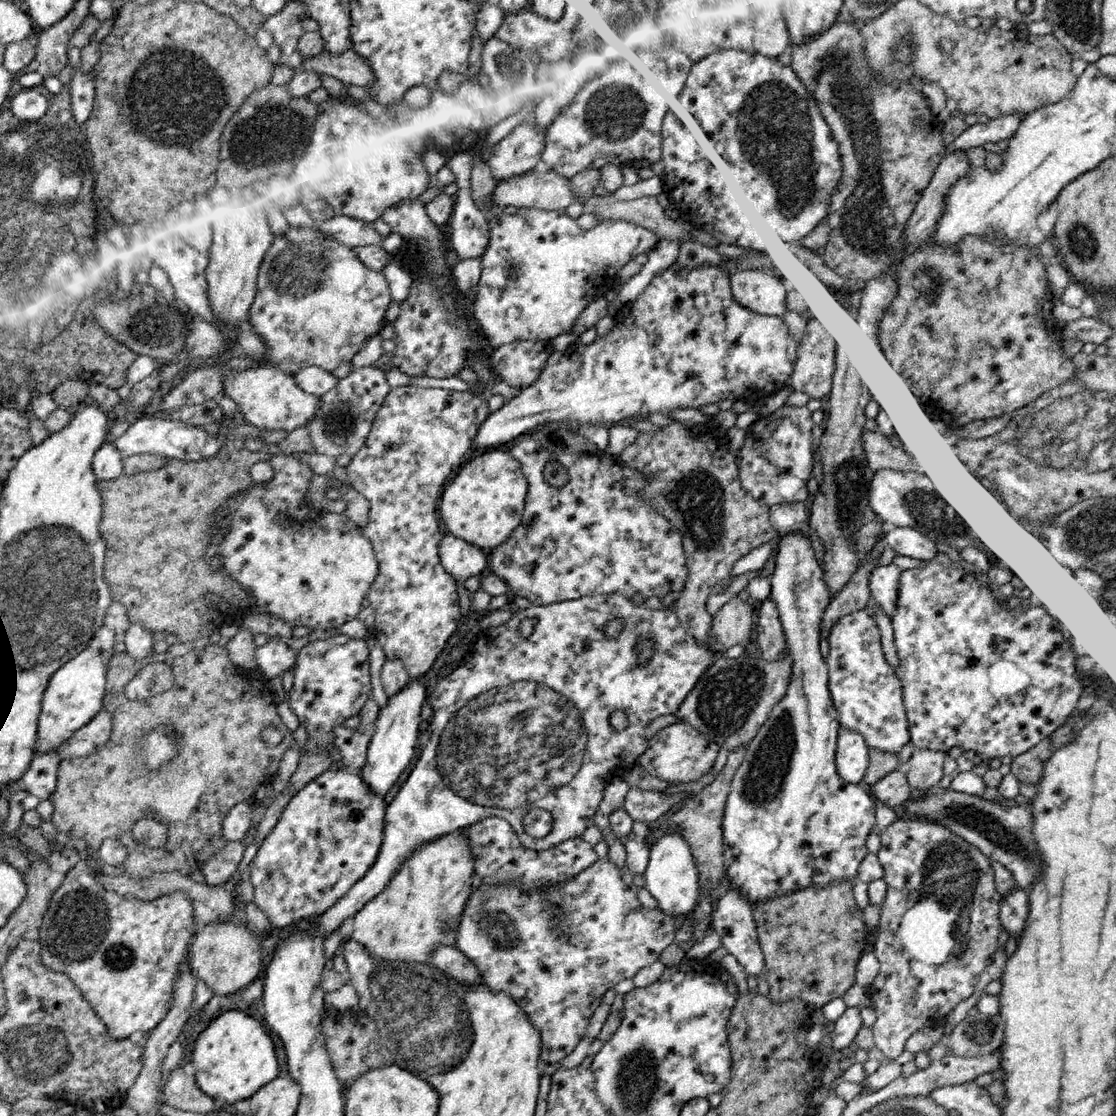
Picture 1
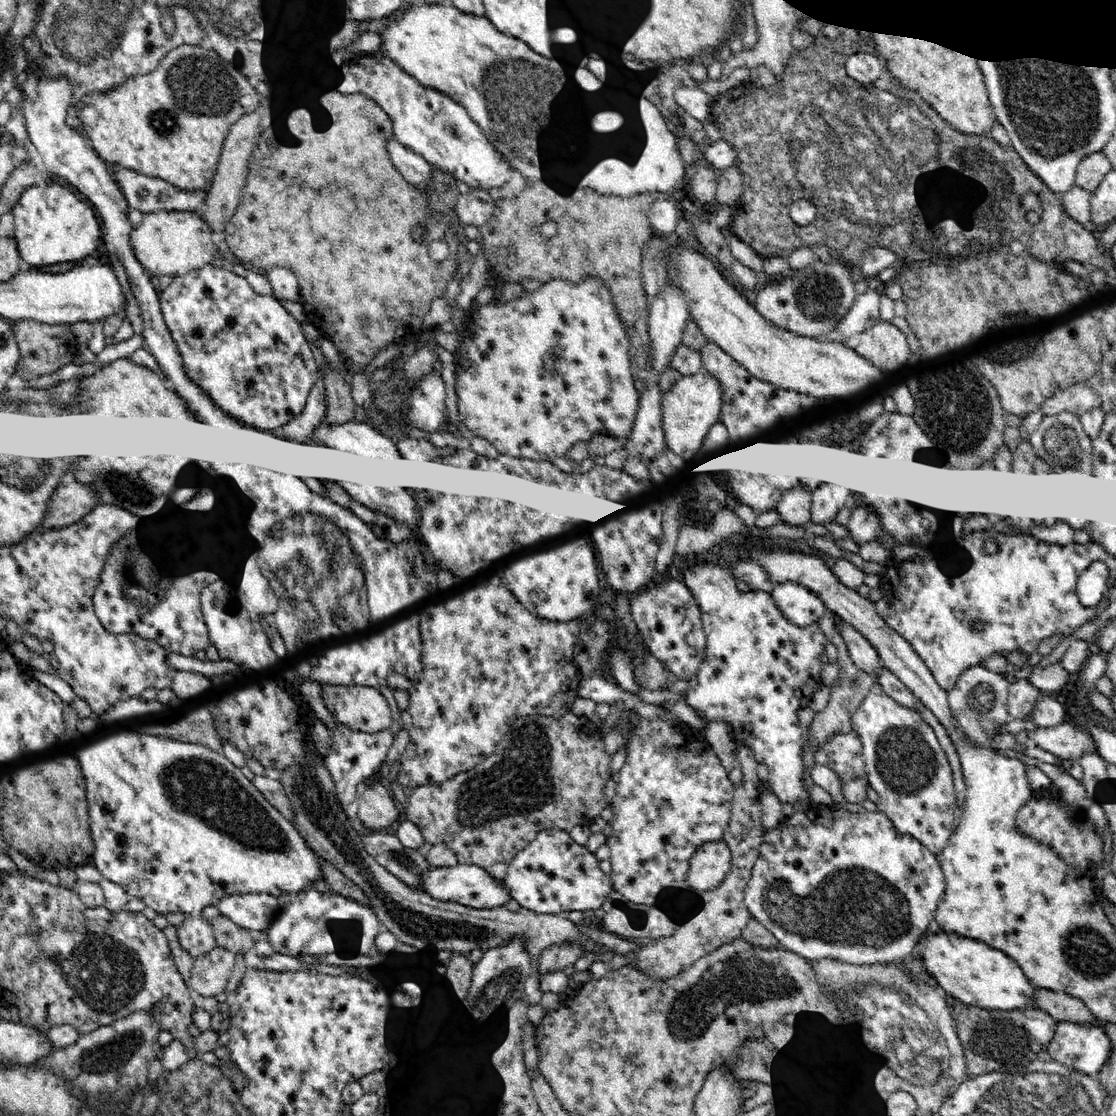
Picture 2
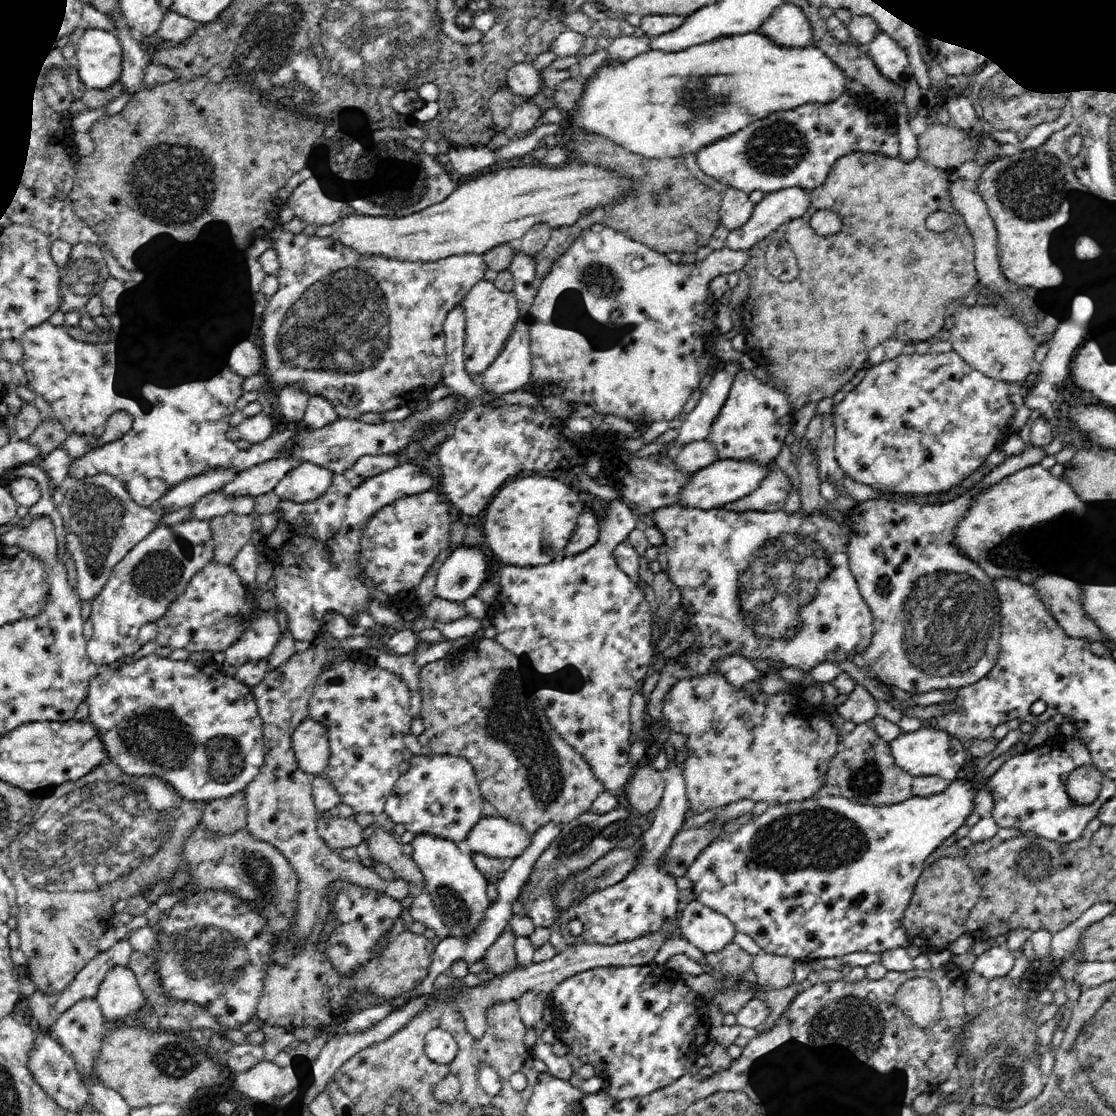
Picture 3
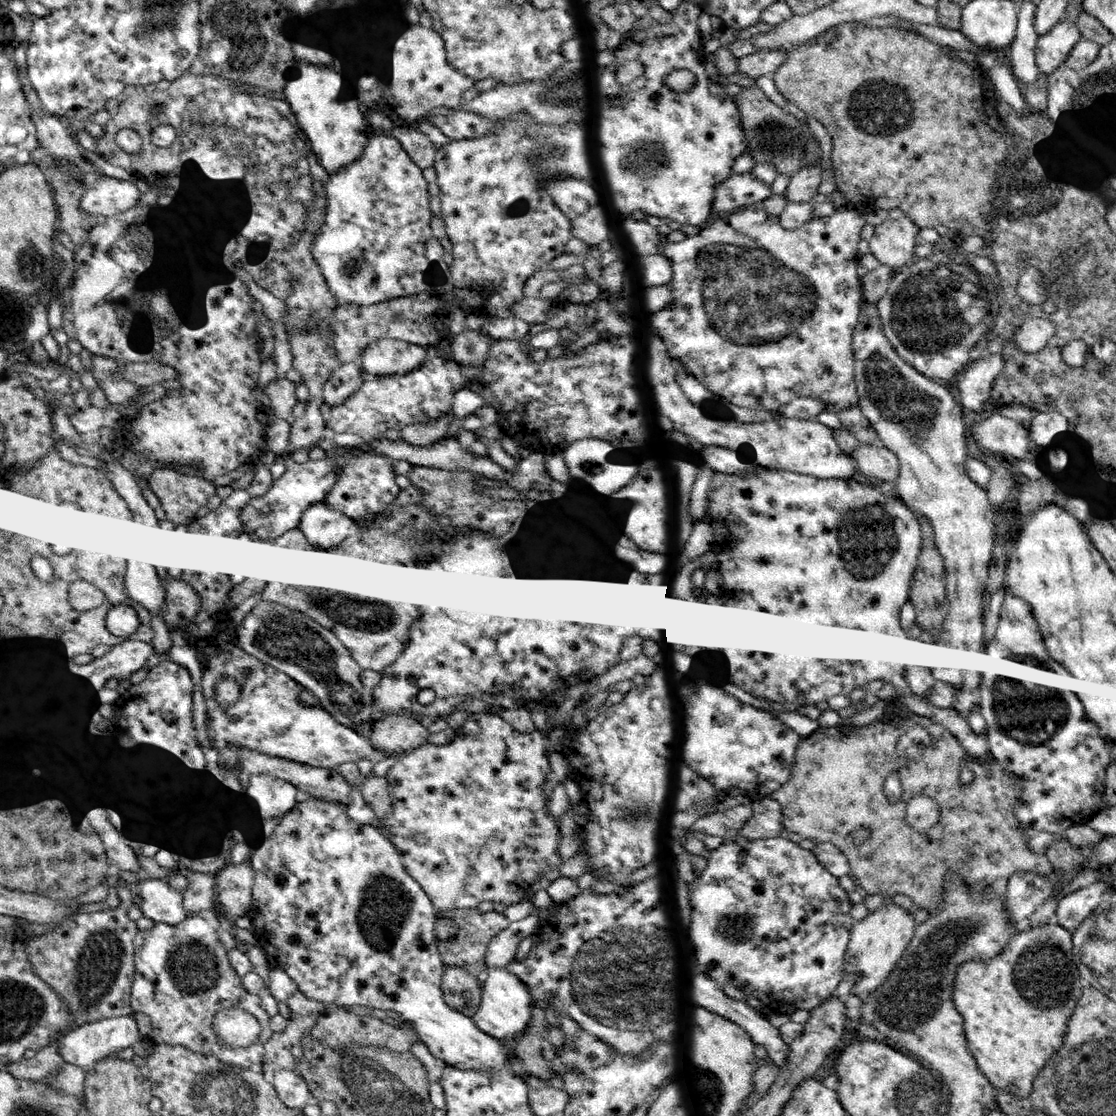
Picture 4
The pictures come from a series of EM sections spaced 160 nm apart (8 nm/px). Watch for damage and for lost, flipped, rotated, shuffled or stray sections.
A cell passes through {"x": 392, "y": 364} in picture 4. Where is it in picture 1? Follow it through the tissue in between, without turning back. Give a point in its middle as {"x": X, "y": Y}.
{"x": 760, "y": 292}

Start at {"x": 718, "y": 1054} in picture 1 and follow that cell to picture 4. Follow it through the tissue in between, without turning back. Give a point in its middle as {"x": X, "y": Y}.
{"x": 487, "y": 1113}

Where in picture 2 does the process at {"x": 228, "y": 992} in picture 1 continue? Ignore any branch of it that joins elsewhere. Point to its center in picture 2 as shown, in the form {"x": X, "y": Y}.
{"x": 167, "y": 244}

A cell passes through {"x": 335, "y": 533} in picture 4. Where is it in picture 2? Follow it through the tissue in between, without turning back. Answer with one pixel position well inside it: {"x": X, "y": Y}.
{"x": 471, "y": 887}

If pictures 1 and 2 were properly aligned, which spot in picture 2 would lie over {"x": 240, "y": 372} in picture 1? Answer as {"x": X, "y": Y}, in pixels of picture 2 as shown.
{"x": 735, "y": 372}

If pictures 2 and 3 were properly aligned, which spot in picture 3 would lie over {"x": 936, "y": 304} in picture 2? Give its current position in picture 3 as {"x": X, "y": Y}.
{"x": 272, "y": 152}

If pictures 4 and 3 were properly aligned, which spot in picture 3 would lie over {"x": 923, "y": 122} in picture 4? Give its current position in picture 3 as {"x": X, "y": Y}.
{"x": 199, "y": 146}

